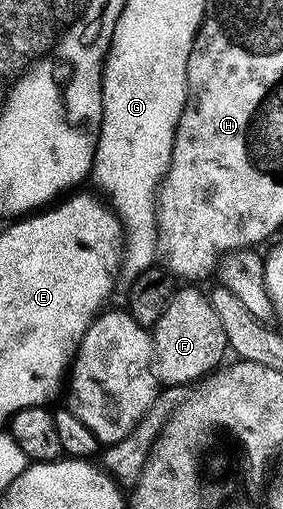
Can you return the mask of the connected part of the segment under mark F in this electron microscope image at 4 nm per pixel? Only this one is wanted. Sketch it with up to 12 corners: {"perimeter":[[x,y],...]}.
{"perimeter":[[179,286],[152,328],[170,385],[205,380],[228,355],[209,294]]}

